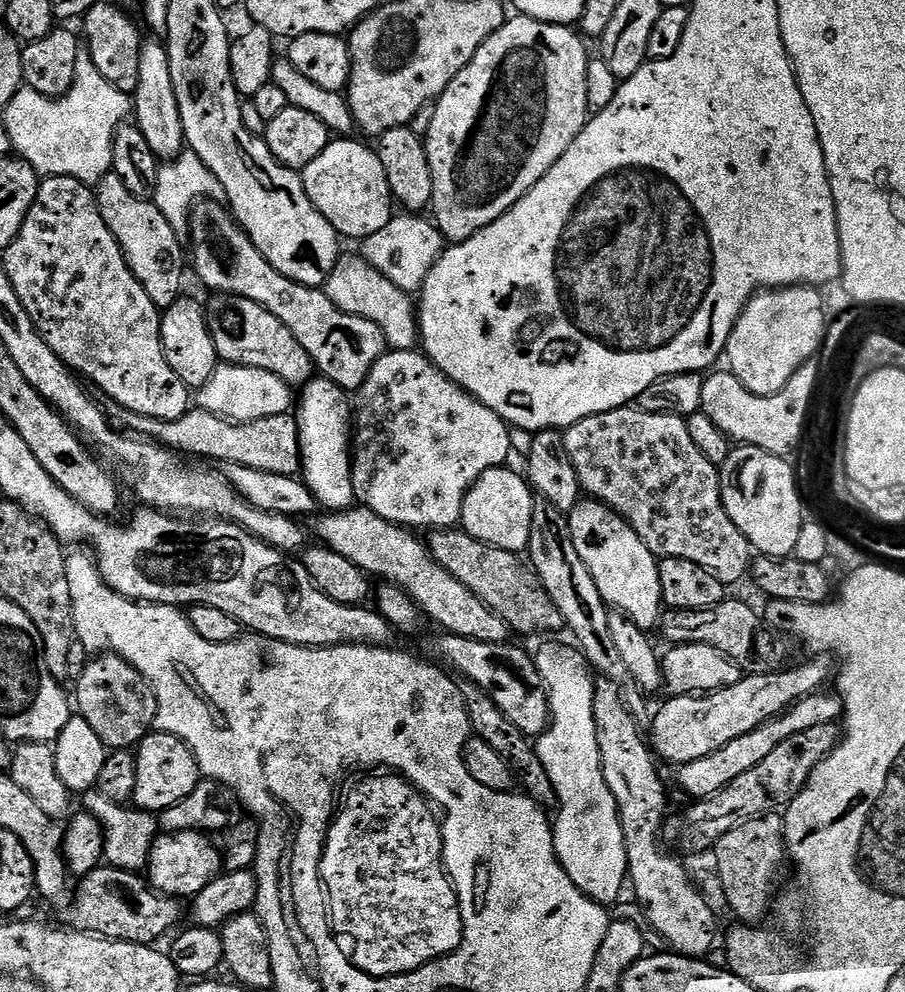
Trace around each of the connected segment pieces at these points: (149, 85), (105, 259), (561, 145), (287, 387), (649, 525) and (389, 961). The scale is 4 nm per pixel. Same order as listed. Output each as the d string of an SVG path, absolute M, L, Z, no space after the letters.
M149 39L142 50L142 63L139 66L138 86L134 93L134 123L142 130L150 150L161 161L171 162L185 151L182 114L178 110L178 94L174 94L174 78L170 78L170 58L167 47Z
M49 176L41 179L36 201L30 206L30 210L26 214L18 238L14 243L3 249L2 256L4 256L2 266L6 270L14 290L17 291L22 306L26 306L26 314L30 314L34 326L40 331L42 338L50 346L50 350L54 350L54 354L58 354L58 358L62 358L62 362L66 362L73 372L81 377L89 376L98 387L102 388L112 399L117 400L120 406L129 412L146 414L150 418L177 420L182 418L182 414L190 411L194 404L193 393L182 382L182 378L178 378L178 374L174 374L174 370L171 368L170 362L166 362L166 354L162 350L162 338L160 337L161 309L156 308L154 302L150 302L150 294L146 294L146 290L142 290L138 278L134 278L114 234L106 226L106 222L102 222L102 214L98 210L93 189L89 185L87 188L76 176Z
M519 14L513 15L513 17L513 20L512 17L505 19L504 25L494 34L490 34L490 38L486 38L486 42L482 42L482 46L478 46L478 54L474 54L474 58L470 58L468 65L453 78L450 86L446 86L446 90L440 99L435 101L434 107L431 109L433 112L432 121L428 124L428 136L426 132L423 137L424 149L428 155L434 182L430 216L436 227L440 229L440 233L444 235L445 241L448 242L468 240L474 234L478 234L478 230L490 226L490 222L502 218L502 214L509 212L556 165L558 158L562 158L562 154L566 154L566 150L574 142L574 138L578 138L578 134L587 126L590 119L586 102L586 70L590 53L588 53L587 46L584 45L587 44L585 37L581 36L575 27L566 24L547 24Z
M233 367L231 370L217 370L206 386L198 389L198 404L219 416L225 416L228 420L243 422L245 420L261 420L267 416L282 416L291 413L294 408L294 396L292 400L293 385L287 384L278 374L272 374L266 370L257 368Z
M629 406L582 418L582 422L567 428L564 441L581 489L591 499L615 510L632 527L634 534L642 538L653 556L694 562L710 570L710 574L726 586L732 586L749 575L754 549L742 530L734 526L730 514L726 514L720 489L720 468L712 464L698 446L694 446L685 417L654 414L639 406Z
M376 774L373 780L364 780L350 793L345 802L343 799L337 816L332 821L332 827L328 830L328 840L324 843L324 857L320 860L320 878L324 882L326 899L330 909L330 923L333 933L340 941L340 948L348 955L355 968L361 968L371 976L401 976L403 972L418 970L423 964L429 964L449 954L462 942L462 914L460 903L456 897L456 887L452 885L452 879L444 870L444 837L442 824L431 812L429 801L399 774Z

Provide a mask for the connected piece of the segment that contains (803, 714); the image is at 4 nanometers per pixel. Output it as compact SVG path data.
M817 694L802 698L797 704L793 704L788 711L772 720L767 720L762 726L750 730L750 734L742 734L742 738L734 738L722 750L714 750L714 754L706 754L706 758L694 758L694 762L686 762L679 765L680 788L686 795L692 796L693 801L706 800L708 797L718 794L727 784L732 784L746 774L746 770L754 770L762 758L770 758L773 750L778 750L787 740L800 736L806 730L814 730L814 726L826 726L835 724L843 717L844 703L839 695L824 696Z

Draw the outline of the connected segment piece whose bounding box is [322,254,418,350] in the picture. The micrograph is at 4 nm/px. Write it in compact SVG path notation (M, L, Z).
M341 255L340 261L334 266L334 270L330 274L330 278L325 282L322 291L330 298L330 302L334 302L334 306L338 306L338 310L374 322L374 326L378 326L384 331L384 338L389 349L412 350L417 347L418 308L413 297L402 291L398 286L394 286L394 282L390 282L390 278L386 278L378 270L374 270L374 266L370 266L363 255Z

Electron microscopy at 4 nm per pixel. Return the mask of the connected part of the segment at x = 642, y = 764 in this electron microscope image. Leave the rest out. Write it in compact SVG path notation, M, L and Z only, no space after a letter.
M600 676L595 679L594 688L598 754L606 786L610 786L610 794L614 794L618 806L628 859L627 879L630 881L630 888L636 891L636 900L644 907L644 916L649 924L647 927L652 927L672 947L669 949L675 955L707 957L707 952L716 944L716 916L712 913L707 898L696 892L683 862L680 861L683 859L669 851L662 839L669 809L667 810L668 796L664 793L664 780L656 769L657 757L645 737L643 740L637 717L628 711L621 685L608 677Z

